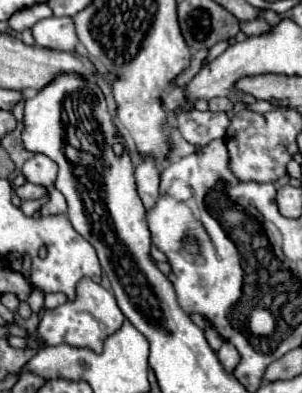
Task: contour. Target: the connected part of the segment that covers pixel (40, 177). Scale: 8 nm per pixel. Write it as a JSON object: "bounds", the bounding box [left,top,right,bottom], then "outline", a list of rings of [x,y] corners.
{"bounds":[21,154,57,188],"outline":[[[35,154],[31,160],[27,160],[23,164],[21,172],[27,182],[51,188],[57,178],[57,164],[51,158],[47,158],[45,154]]]}

